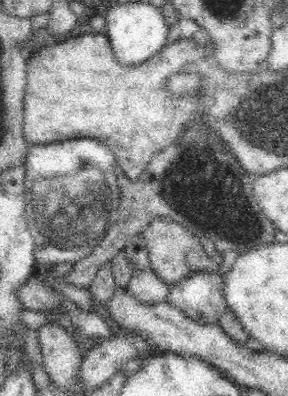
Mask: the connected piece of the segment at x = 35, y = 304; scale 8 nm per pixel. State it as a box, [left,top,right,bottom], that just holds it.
[18,275,67,326]

